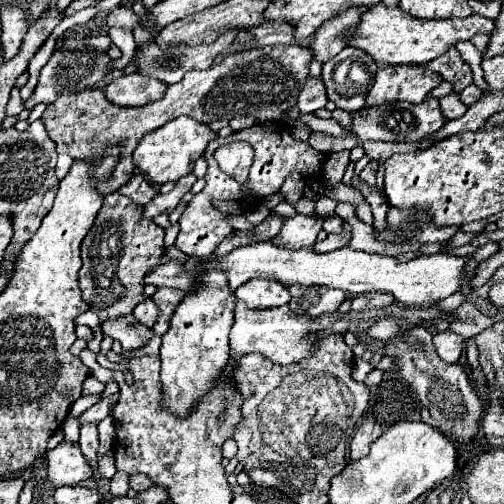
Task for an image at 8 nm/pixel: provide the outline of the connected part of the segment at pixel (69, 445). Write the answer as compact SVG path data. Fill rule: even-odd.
M68 440L60 442L54 450L46 452L46 458L48 458L48 480L54 486L74 486L90 478L90 466L86 466L86 458L76 442L68 442Z

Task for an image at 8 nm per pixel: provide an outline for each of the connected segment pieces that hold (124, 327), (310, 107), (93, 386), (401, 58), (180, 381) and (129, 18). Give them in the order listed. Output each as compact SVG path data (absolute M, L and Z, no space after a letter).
M124 316L124 318L102 324L102 332L104 332L104 336L118 340L122 344L124 352L134 352L134 350L146 346L154 336L154 332L150 328L132 322L132 316Z
M308 76L306 84L304 84L304 90L300 92L298 96L298 110L302 114L306 112L316 112L318 108L324 108L328 102L328 96L326 96L326 88L324 88L324 82L322 78L312 78Z
M88 376L88 380L84 382L84 394L82 396L88 396L88 394L102 394L104 392L104 384L100 380L96 380L94 376Z
M386 4L372 6L364 16L360 26L348 36L348 44L368 52L376 64L426 64L444 52L450 46L456 46L462 40L472 40L476 34L492 34L496 30L494 20L470 14L468 18L448 18L448 20L420 20L406 14L400 8L388 8Z
M210 270L210 274L202 274L198 290L190 290L174 310L170 330L162 336L160 346L164 406L174 414L184 416L190 412L192 406L214 386L216 376L230 362L228 334L234 322L234 306L236 296L228 288L226 274L222 274L222 270Z
M118 6L116 10L112 10L112 14L108 14L106 24L108 24L110 28L112 28L112 26L120 26L120 28L132 30L132 28L138 24L138 16L134 14L134 10L128 10L128 8L124 8L124 6Z

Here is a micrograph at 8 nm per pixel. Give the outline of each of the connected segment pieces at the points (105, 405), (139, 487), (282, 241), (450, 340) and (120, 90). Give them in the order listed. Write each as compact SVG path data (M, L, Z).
M112 394L108 398L102 398L96 406L92 406L90 410L86 410L82 416L80 416L80 422L102 422L110 412L112 412L112 406L118 402L118 394Z
M130 474L130 488L134 488L136 492L146 490L148 486L152 486L152 480L144 474Z
M314 212L312 216L296 214L294 218L286 220L284 228L280 230L278 236L272 238L272 242L278 246L286 246L290 250L300 250L300 248L312 246L316 242L318 232L322 230L324 220L326 218L322 218L318 212Z
M438 332L434 336L434 346L438 350L438 356L444 362L456 364L462 356L462 350L464 350L464 338L458 336L456 332Z
M128 74L128 76L116 78L104 90L106 90L106 98L118 106L144 106L144 104L160 100L166 88L168 84L158 82L154 78Z

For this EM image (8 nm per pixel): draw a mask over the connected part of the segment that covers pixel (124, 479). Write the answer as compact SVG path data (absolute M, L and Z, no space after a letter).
M117 471L110 480L110 492L115 497L126 496L129 490L129 477L123 471Z

